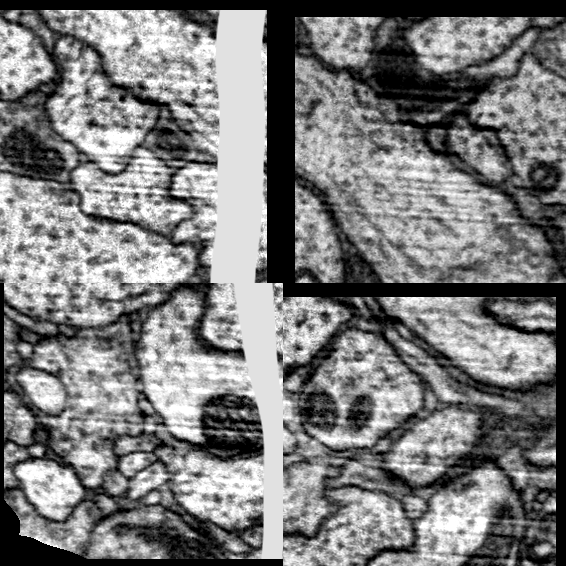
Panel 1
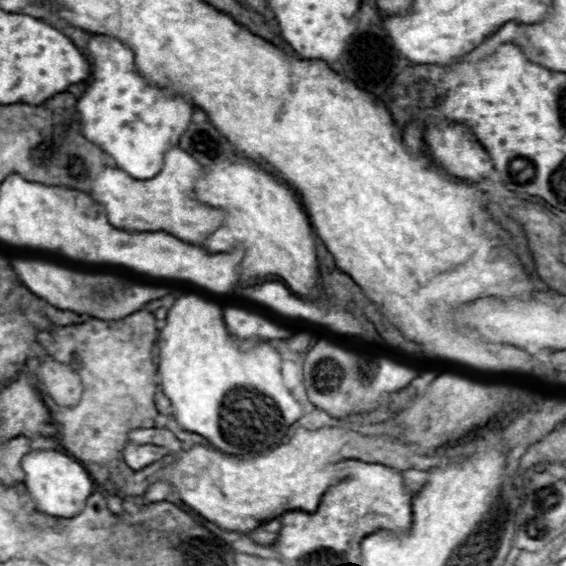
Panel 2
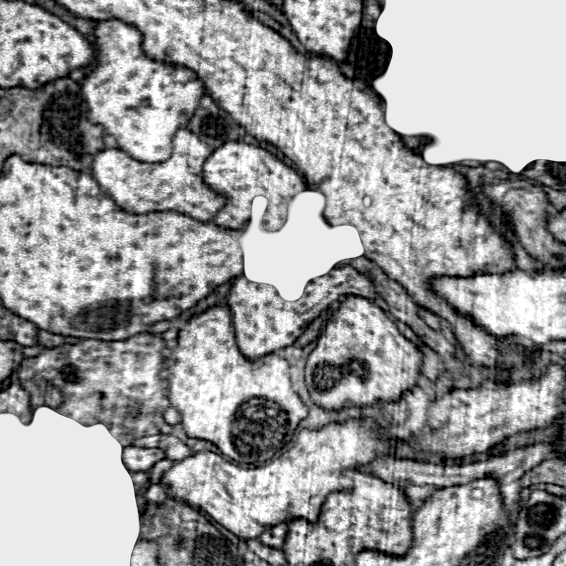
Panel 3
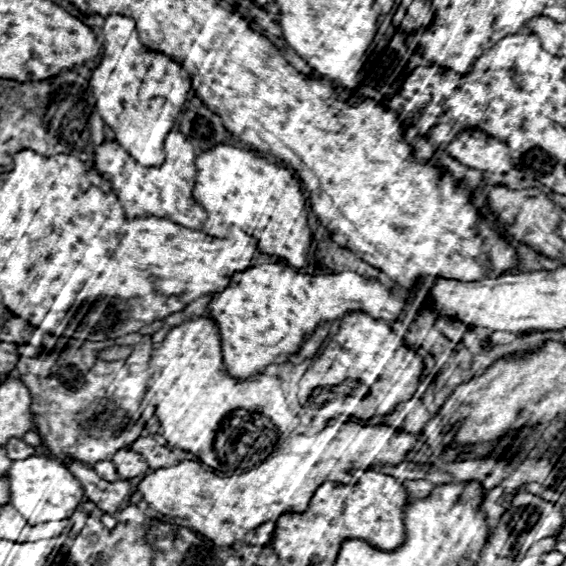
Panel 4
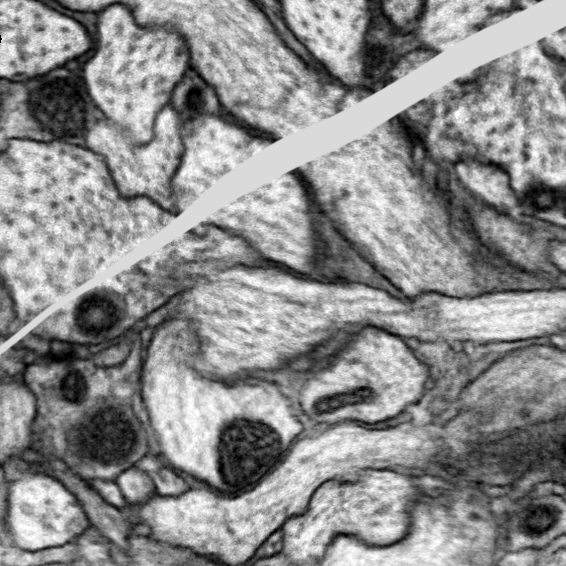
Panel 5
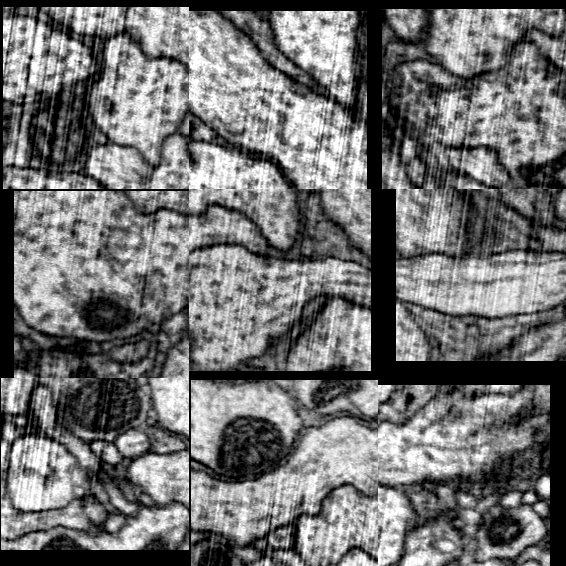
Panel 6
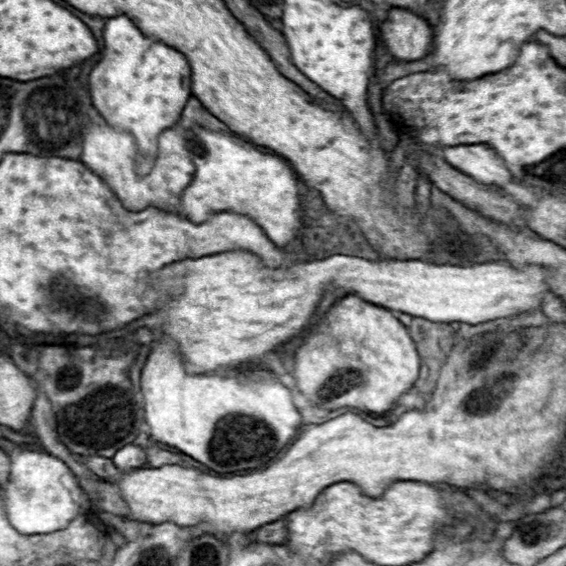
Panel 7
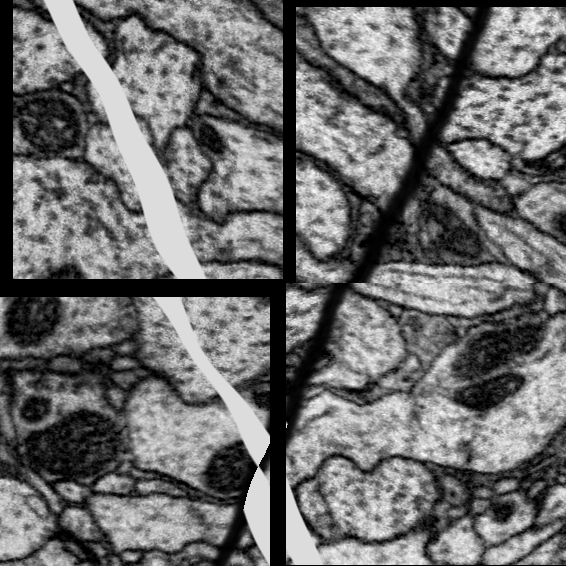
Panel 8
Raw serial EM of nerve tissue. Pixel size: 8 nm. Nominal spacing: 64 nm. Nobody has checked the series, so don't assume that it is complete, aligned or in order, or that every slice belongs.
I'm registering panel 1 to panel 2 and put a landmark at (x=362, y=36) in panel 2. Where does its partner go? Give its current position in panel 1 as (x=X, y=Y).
(x=387, y=48)

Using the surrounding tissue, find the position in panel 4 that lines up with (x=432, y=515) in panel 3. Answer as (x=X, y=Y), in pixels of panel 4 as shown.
(x=422, y=507)

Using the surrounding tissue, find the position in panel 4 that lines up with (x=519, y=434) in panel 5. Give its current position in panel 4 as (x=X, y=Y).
(x=512, y=436)

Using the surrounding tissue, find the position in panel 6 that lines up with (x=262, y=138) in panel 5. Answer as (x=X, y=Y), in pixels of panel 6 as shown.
(x=262, y=162)

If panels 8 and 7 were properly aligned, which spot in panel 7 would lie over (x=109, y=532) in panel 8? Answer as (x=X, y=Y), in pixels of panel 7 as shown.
(x=127, y=505)

